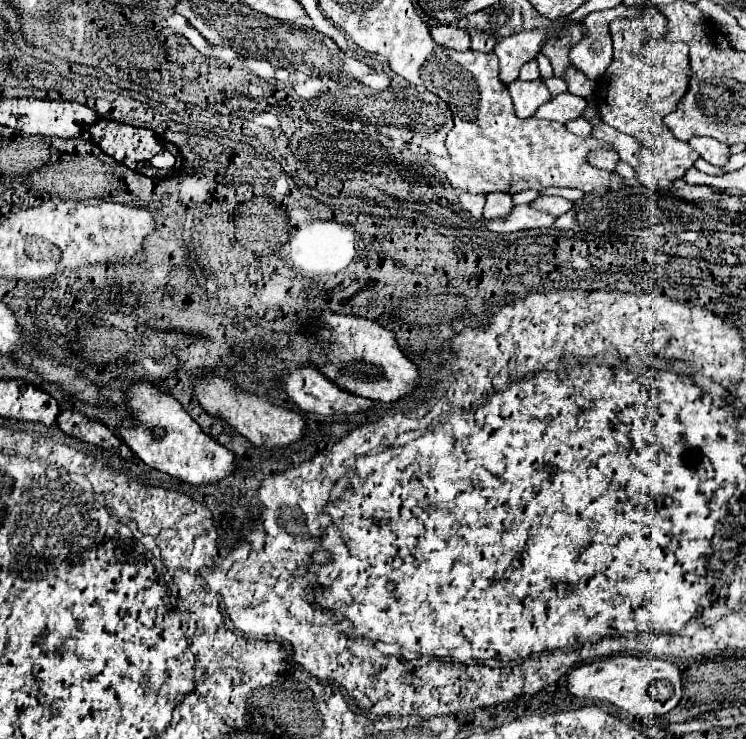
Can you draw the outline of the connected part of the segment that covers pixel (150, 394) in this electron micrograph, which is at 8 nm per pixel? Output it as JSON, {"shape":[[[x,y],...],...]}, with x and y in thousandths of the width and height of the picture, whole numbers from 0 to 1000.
{"shape":[[[184,518],[170,532],[173,551],[181,556],[186,572],[165,572],[160,591],[173,602],[173,608],[200,632],[227,640],[256,656],[277,656],[296,651],[318,637],[318,618],[304,605],[286,597],[277,586],[267,581],[259,564],[243,551],[237,540],[216,532],[200,518]]]}

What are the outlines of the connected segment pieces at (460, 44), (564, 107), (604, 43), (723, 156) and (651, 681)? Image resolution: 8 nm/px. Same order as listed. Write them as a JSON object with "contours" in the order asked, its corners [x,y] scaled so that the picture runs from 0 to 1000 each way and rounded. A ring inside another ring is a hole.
{"contours":[[[[580,34],[578,50],[583,53],[583,58],[605,64],[605,66],[615,66],[615,69],[629,66],[629,45],[607,34]]],[[[749,126],[744,131],[739,131],[733,139],[728,139],[720,150],[717,158],[723,161],[736,161],[736,164],[749,164],[757,166],[763,161],[771,161],[779,156],[779,150],[784,147],[787,137],[776,129],[765,129],[765,126]]],[[[830,7],[816,15],[798,15],[790,18],[779,34],[787,39],[787,47],[765,66],[765,85],[779,93],[787,104],[800,110],[822,83],[822,58],[816,50],[816,28],[824,23],[835,23],[838,9]]],[[[929,185],[924,191],[924,196],[945,215],[950,218],[953,223],[961,223],[961,226],[969,226],[977,215],[977,199],[958,191],[958,188],[950,188],[950,185]]],[[[830,886],[830,889],[816,889],[816,892],[779,900],[765,908],[760,932],[771,943],[816,949],[816,951],[843,962],[846,968],[859,968],[859,970],[891,968],[899,959],[905,959],[916,943],[910,903],[899,894],[881,892],[873,886],[867,886],[867,889]]]]}

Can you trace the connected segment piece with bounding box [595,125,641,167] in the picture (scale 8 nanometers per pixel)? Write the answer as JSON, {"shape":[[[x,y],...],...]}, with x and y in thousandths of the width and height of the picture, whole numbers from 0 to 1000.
{"shape":[[[803,169],[798,175],[798,183],[808,185],[808,188],[816,188],[824,196],[824,204],[832,212],[832,218],[843,221],[846,226],[857,226],[859,223],[859,212],[857,212],[859,210],[859,194],[851,185],[835,183],[835,180],[824,177],[816,169]]]}

